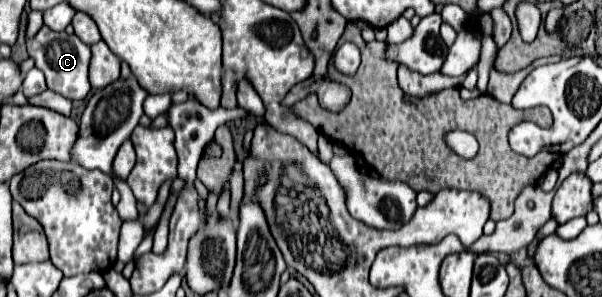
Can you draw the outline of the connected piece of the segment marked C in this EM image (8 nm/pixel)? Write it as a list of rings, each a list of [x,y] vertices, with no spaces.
[[[46,26],[40,28],[40,32],[26,42],[28,54],[34,60],[36,68],[44,72],[46,84],[52,92],[58,92],[60,96],[68,100],[82,100],[90,92],[88,84],[88,64],[90,64],[90,48],[76,36],[66,32],[52,32]]]

